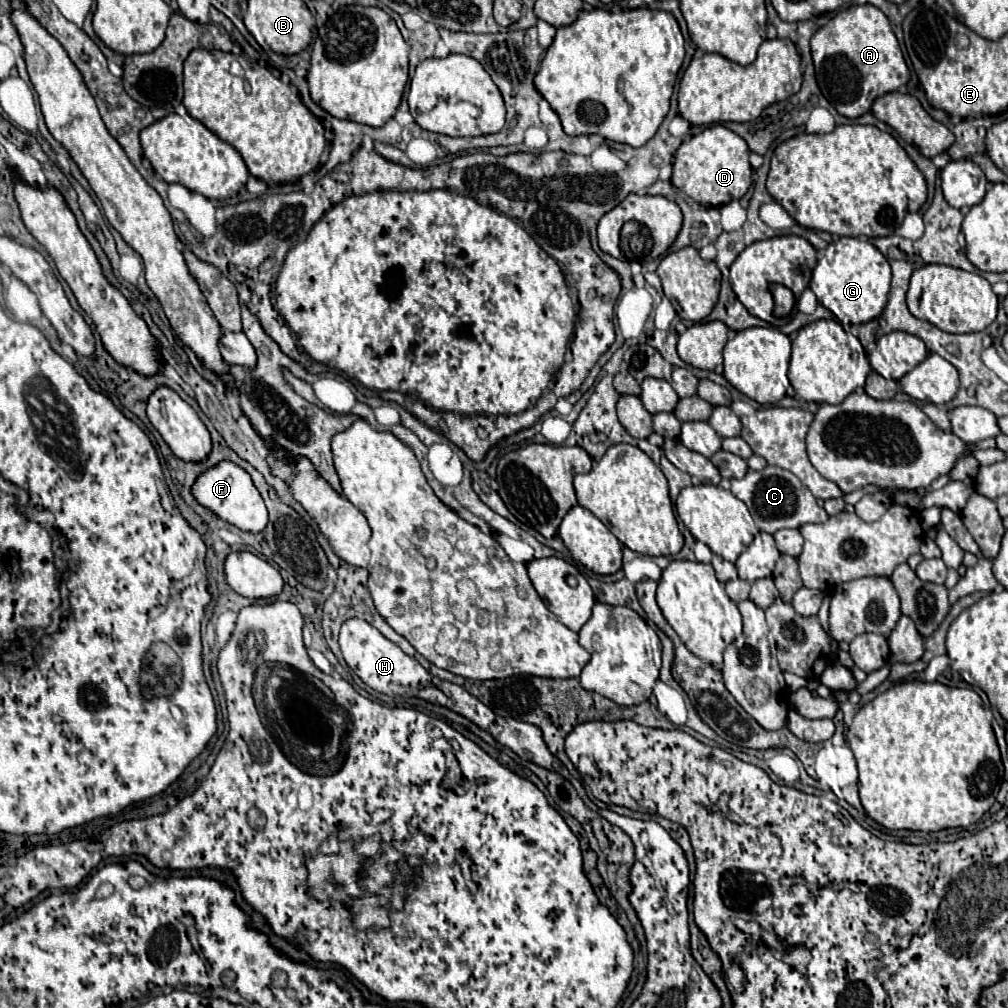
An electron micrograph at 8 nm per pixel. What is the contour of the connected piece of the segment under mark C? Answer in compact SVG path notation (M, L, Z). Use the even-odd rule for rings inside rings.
M767 466L761 472L749 470L745 474L745 478L731 480L731 492L739 500L745 502L757 528L763 532L769 532L769 534L775 534L781 528L799 528L807 522L821 524L829 518L827 512L823 510L823 506L819 506L817 500L813 498L809 488L805 488L805 484L795 474L791 474L789 470L783 470L779 466Z

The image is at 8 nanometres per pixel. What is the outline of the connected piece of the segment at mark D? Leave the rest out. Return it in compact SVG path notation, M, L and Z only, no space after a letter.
M713 124L677 148L671 184L681 188L695 202L717 208L731 200L739 200L751 186L751 174L753 170L749 164L749 148L745 140L729 128Z

